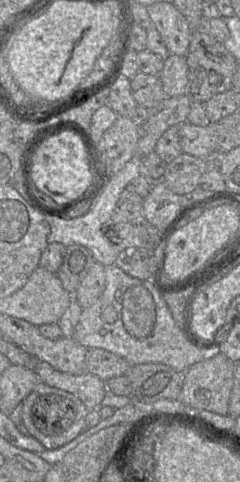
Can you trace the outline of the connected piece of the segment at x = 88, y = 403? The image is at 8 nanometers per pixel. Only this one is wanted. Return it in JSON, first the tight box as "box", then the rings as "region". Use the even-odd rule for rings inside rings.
{"box":[34,358,107,410],"region":[[[34,358],[34,372],[39,382],[75,395],[88,410],[98,410],[107,392],[106,382],[90,373],[71,375],[55,370],[48,363]]]}

